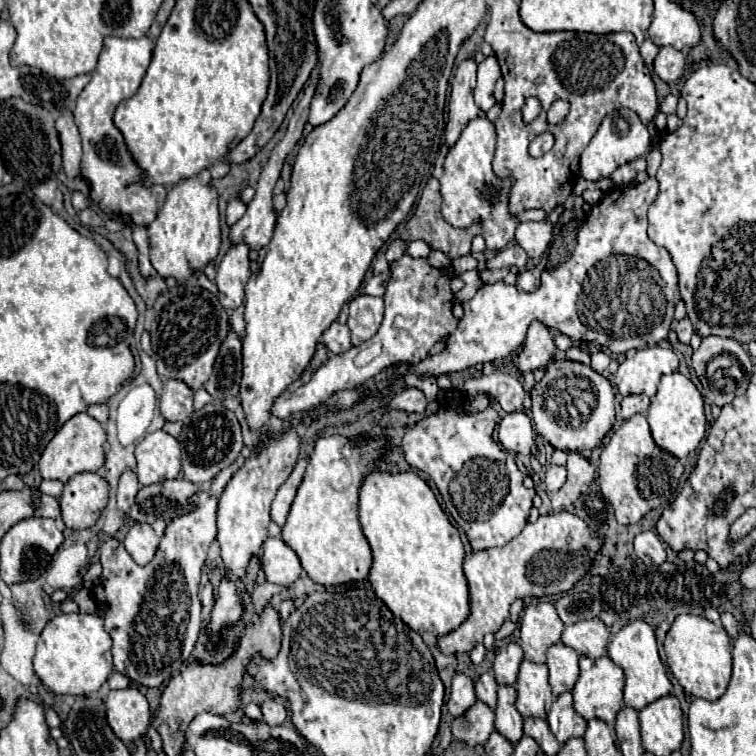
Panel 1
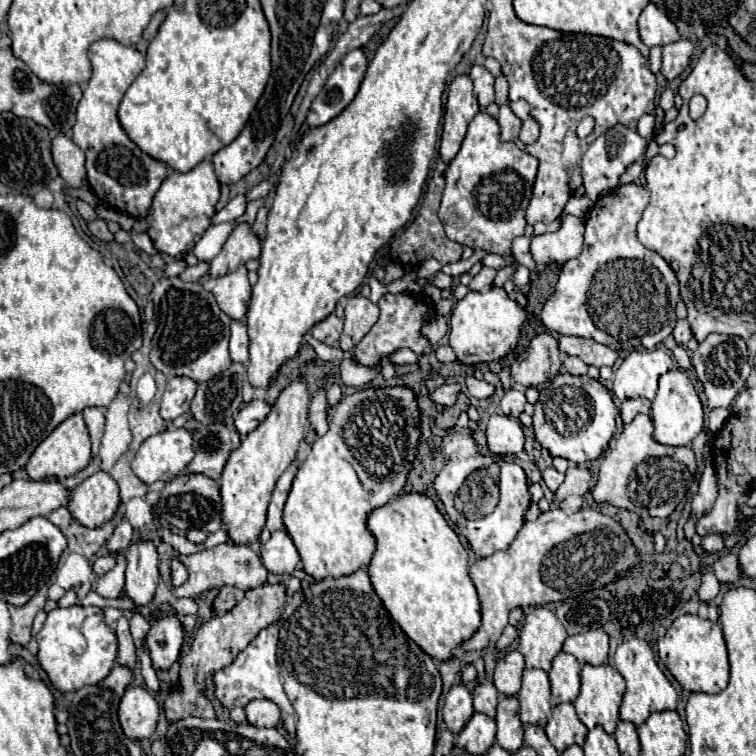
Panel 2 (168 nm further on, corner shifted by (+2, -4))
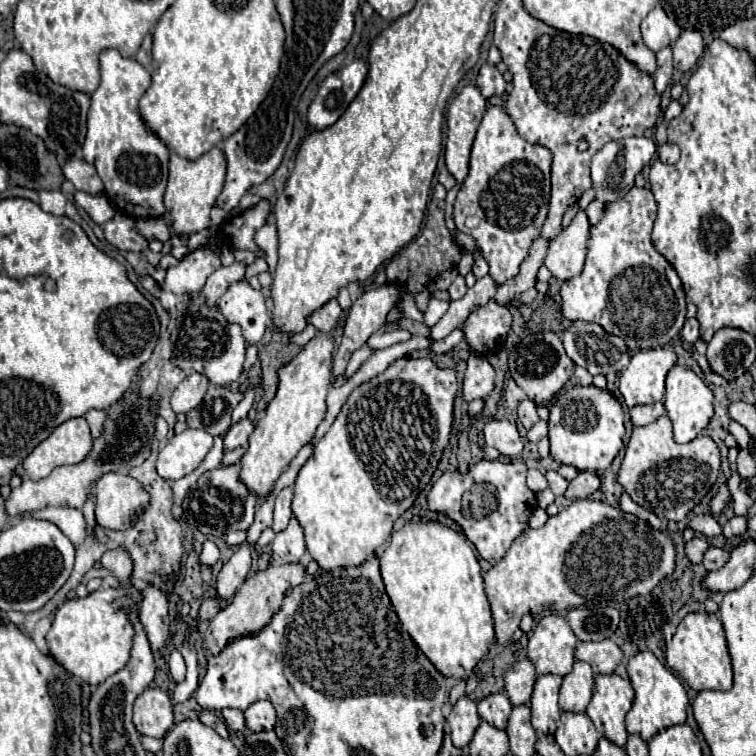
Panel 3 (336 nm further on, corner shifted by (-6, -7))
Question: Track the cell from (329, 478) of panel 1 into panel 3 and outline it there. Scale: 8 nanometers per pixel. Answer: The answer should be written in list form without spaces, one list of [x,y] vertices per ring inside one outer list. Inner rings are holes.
[[[399,358],[395,364],[391,364],[383,374],[371,378],[369,382],[361,384],[359,388],[355,388],[351,392],[351,396],[347,398],[345,406],[341,408],[339,416],[335,418],[333,426],[327,430],[327,434],[317,442],[313,456],[307,460],[307,464],[301,468],[297,480],[295,480],[295,496],[293,496],[293,514],[299,520],[299,524],[305,530],[305,542],[307,542],[307,550],[313,556],[313,560],[323,568],[323,570],[335,570],[335,568],[351,568],[351,566],[361,566],[369,556],[375,554],[375,550],[379,546],[383,546],[389,540],[389,534],[393,530],[395,520],[413,506],[415,498],[419,496],[419,492],[425,488],[425,484],[431,480],[441,452],[449,440],[449,432],[451,432],[451,422],[453,422],[453,398],[455,392],[459,388],[455,370],[441,370],[437,368],[429,358],[421,358],[421,360],[411,360],[411,358]]]

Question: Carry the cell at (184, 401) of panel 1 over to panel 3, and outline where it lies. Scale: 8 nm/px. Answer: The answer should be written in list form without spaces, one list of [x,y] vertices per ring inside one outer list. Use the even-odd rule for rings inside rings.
[[[191,372],[173,392],[171,396],[171,408],[175,414],[187,414],[195,406],[201,404],[203,394],[209,386],[209,380],[205,376],[197,376],[197,372]]]

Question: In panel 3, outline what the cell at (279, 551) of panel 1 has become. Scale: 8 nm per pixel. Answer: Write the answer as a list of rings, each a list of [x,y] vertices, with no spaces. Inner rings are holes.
[[[291,518],[289,526],[279,532],[271,544],[273,548],[273,554],[279,556],[285,564],[295,564],[301,560],[301,556],[305,554],[305,538],[303,538],[303,528],[301,524]]]

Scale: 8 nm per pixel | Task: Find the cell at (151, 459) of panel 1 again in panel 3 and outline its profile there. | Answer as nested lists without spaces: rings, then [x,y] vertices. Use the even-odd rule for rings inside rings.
[[[187,428],[167,440],[165,448],[157,456],[157,474],[165,480],[179,480],[193,472],[213,446],[213,436],[205,430]]]

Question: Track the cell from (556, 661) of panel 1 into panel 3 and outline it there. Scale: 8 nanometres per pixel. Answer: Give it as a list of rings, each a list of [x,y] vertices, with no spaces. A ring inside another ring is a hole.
[[[575,662],[573,670],[563,678],[559,692],[559,708],[585,712],[593,694],[593,670],[585,662]]]

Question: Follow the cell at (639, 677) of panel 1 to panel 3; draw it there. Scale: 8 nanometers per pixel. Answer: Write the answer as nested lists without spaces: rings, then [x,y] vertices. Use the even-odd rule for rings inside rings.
[[[651,650],[637,652],[633,658],[629,658],[627,674],[635,688],[635,700],[625,720],[629,734],[639,734],[643,740],[649,740],[653,734],[661,732],[661,728],[685,722],[685,716],[687,716],[685,712],[689,704],[687,692],[679,682],[679,678],[669,668],[665,668]]]

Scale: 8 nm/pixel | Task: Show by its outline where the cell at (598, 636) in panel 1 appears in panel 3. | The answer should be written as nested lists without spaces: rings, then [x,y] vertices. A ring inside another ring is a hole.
[[[609,638],[601,642],[579,642],[575,648],[575,658],[591,664],[595,674],[611,674],[621,662],[621,648]]]

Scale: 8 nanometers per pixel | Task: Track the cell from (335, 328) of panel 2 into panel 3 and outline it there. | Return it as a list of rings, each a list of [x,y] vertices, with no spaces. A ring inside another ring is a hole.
[[[329,300],[329,304],[325,304],[325,308],[319,308],[317,312],[313,312],[313,316],[309,318],[309,322],[323,334],[331,334],[337,324],[341,322],[343,310],[339,306],[337,300]]]

